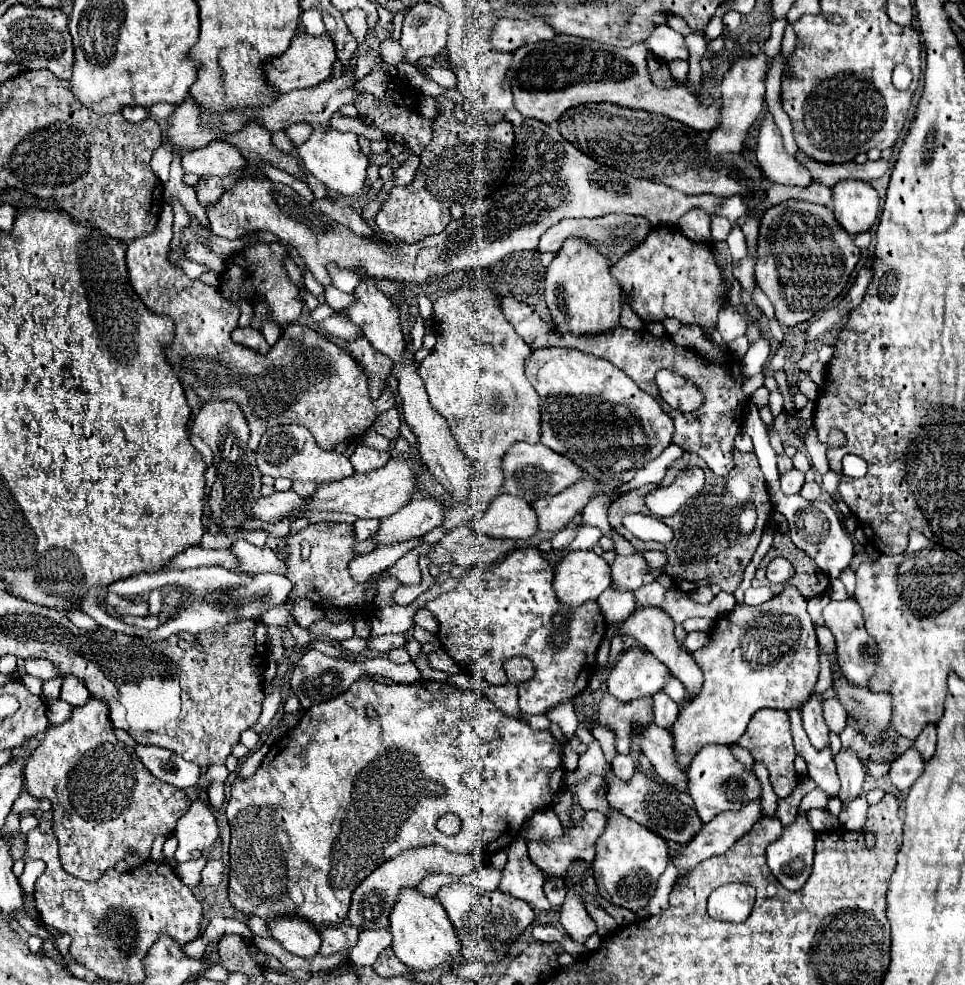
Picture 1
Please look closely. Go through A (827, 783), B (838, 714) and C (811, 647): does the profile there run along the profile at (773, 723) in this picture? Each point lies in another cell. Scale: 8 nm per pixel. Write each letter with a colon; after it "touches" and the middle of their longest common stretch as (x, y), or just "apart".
A: touches (791, 733)
B: apart
C: touches (756, 712)

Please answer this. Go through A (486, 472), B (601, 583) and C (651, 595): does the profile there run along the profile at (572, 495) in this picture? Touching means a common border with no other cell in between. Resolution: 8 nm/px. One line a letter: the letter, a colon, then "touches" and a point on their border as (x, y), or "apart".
A: apart
B: apart
C: apart

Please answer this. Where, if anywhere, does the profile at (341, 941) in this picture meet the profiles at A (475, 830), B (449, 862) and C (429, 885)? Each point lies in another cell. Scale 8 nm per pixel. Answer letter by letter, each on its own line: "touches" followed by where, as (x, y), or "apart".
A: touches (332, 925)
B: touches (353, 925)
C: apart

